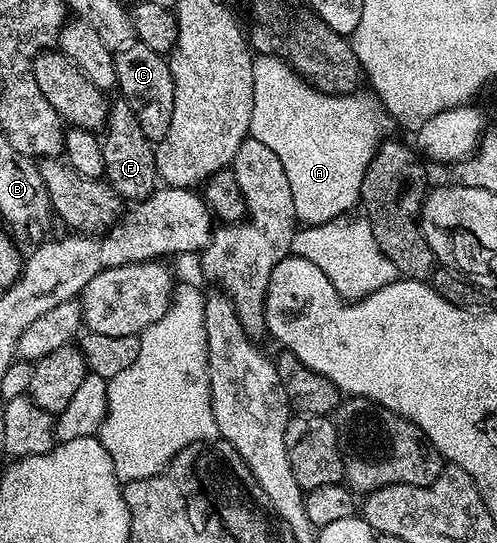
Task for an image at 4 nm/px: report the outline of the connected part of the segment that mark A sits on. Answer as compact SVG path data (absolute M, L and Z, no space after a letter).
M254 56L249 135L264 142L264 146L280 158L280 166L284 166L284 174L288 174L288 186L292 186L292 206L296 206L296 214L303 225L323 224L337 216L345 216L353 209L350 208L353 204L355 207L361 201L364 174L378 153L378 145L387 139L389 132L386 131L390 127L390 115L377 96L365 96L362 90L353 94L321 92L278 56Z

